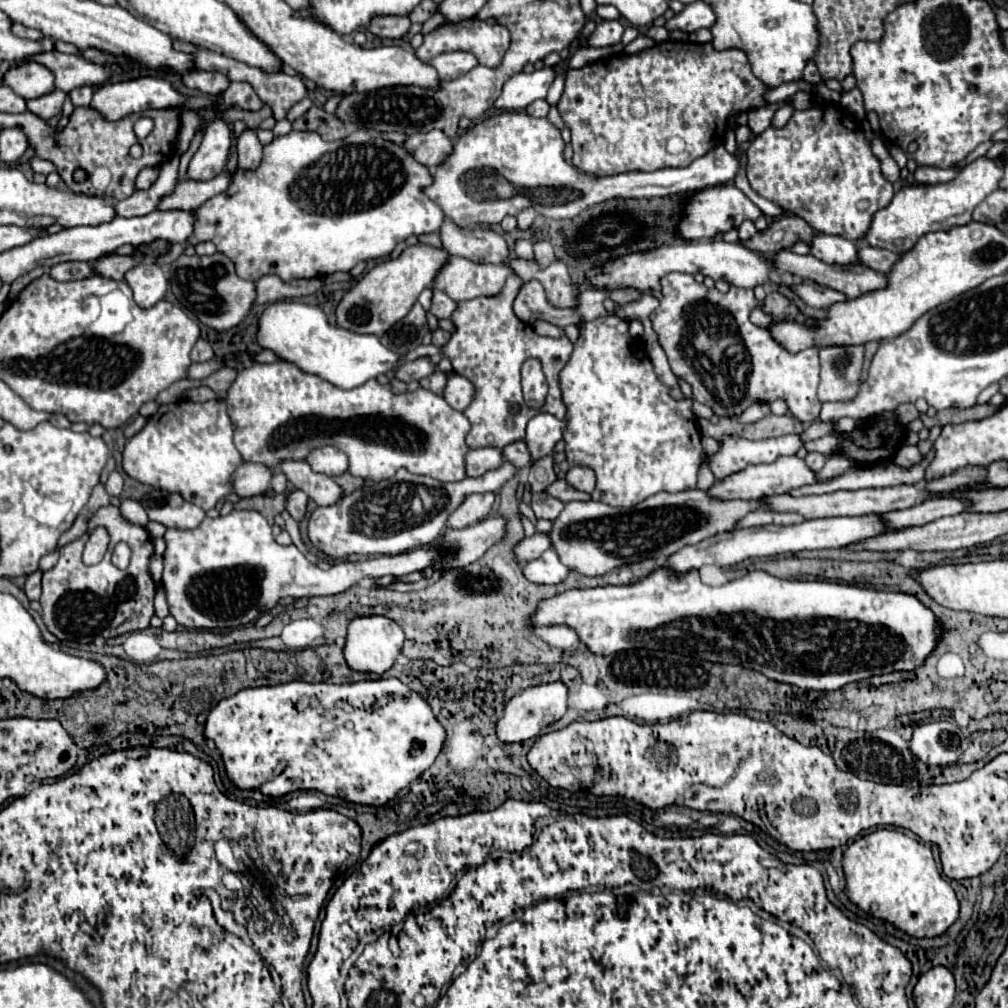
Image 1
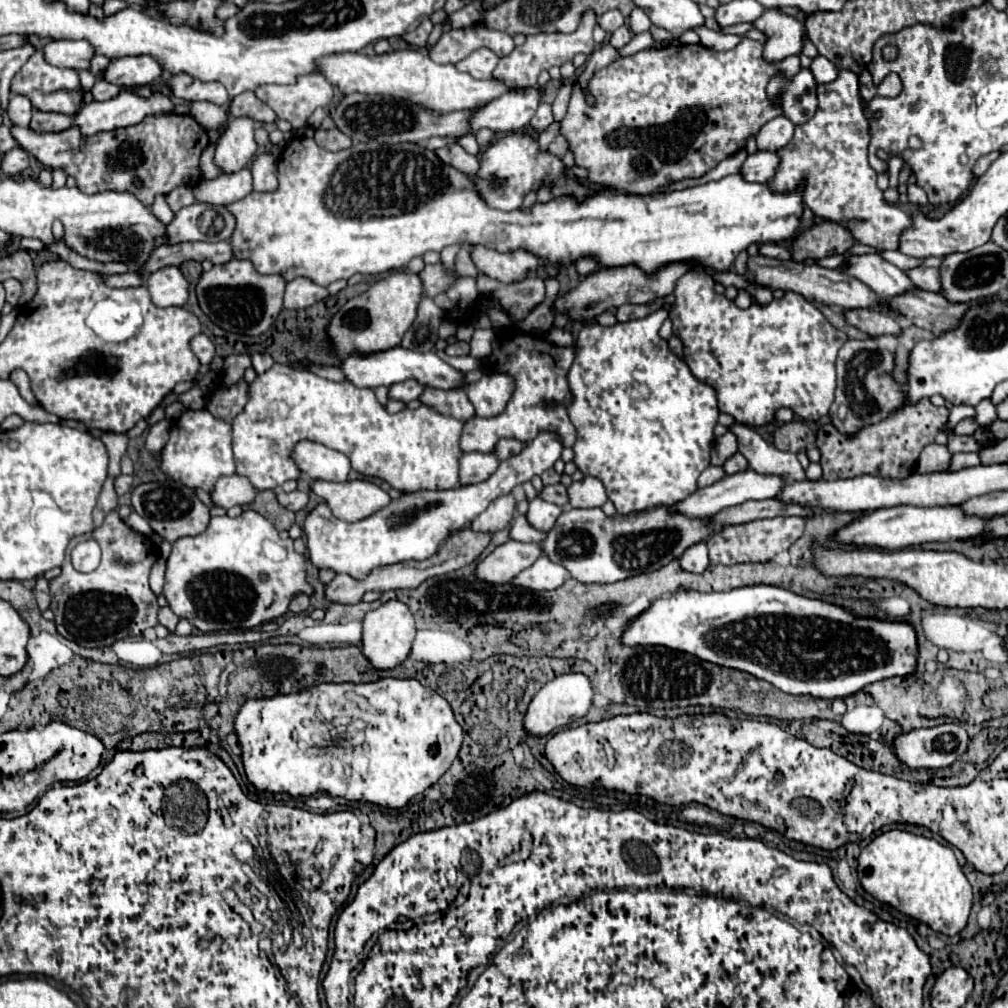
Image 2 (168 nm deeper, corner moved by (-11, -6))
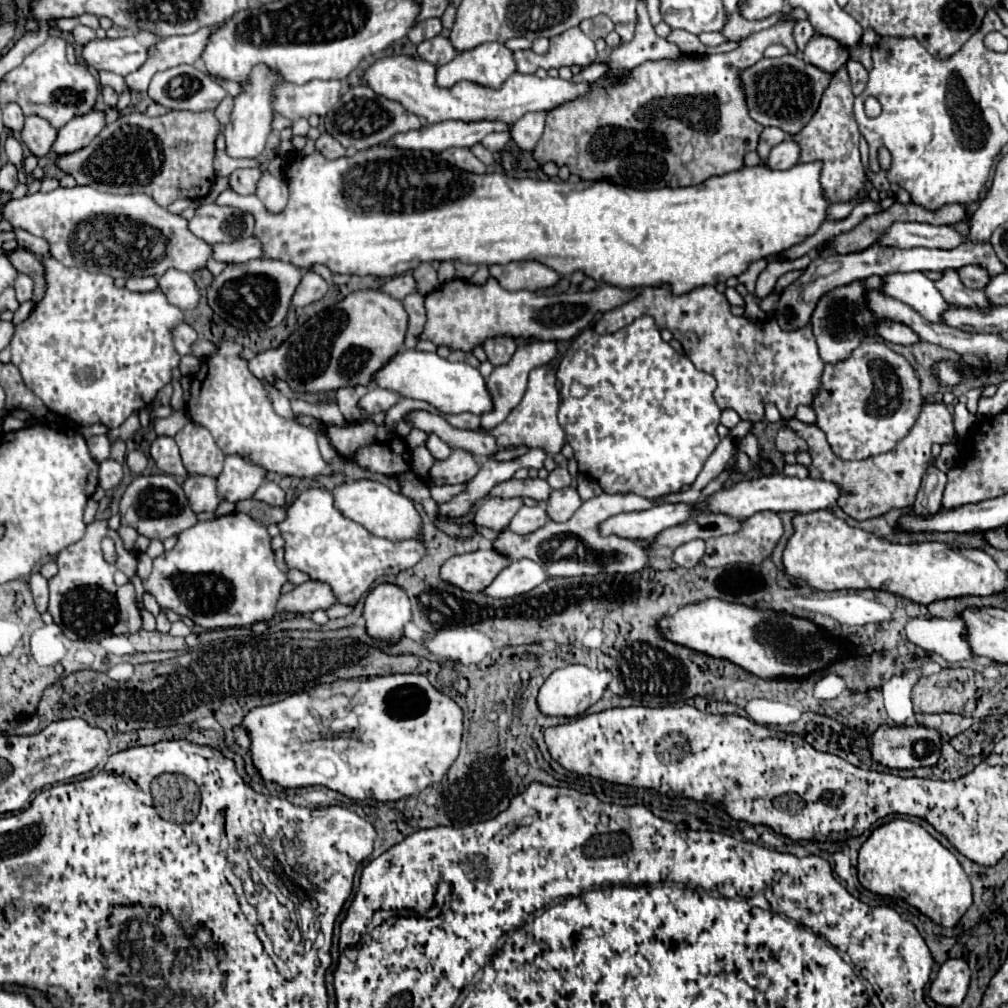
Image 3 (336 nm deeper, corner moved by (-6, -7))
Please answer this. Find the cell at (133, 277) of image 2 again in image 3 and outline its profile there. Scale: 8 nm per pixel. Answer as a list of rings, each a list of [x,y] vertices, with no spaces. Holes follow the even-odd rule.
[[[148,276],[148,278],[128,278],[126,288],[132,290],[132,292],[150,292],[150,290],[158,288],[158,282],[152,276]]]

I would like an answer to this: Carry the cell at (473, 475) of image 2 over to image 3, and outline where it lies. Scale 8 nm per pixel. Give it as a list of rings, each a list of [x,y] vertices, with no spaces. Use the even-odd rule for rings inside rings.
[[[454,450],[450,458],[436,460],[430,470],[430,480],[438,486],[442,484],[466,484],[474,474],[478,474],[480,462],[466,450]]]

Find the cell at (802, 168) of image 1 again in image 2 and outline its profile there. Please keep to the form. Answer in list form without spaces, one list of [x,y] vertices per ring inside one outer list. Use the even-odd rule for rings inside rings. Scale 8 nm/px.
[[[841,69],[833,83],[819,85],[819,109],[803,125],[795,127],[793,139],[779,151],[783,165],[779,173],[771,179],[775,189],[795,189],[795,185],[807,177],[807,193],[803,195],[805,205],[821,219],[847,225],[853,237],[875,249],[899,249],[899,237],[905,229],[913,225],[911,217],[903,213],[897,205],[887,205],[883,201],[883,191],[877,187],[877,173],[867,161],[867,141],[869,123],[861,109],[857,73],[851,69]]]

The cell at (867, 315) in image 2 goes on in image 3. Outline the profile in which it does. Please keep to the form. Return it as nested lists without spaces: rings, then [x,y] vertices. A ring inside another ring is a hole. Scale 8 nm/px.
[[[878,320],[876,332],[878,332],[878,336],[882,336],[886,342],[904,344],[904,346],[916,344],[916,342],[920,340],[906,324],[898,324],[898,322],[892,322],[892,320]]]

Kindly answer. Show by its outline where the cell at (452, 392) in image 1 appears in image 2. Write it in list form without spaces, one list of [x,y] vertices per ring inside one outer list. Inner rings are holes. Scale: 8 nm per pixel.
[[[485,373],[477,383],[467,387],[469,401],[479,417],[495,417],[505,411],[515,391],[515,379],[505,373]]]

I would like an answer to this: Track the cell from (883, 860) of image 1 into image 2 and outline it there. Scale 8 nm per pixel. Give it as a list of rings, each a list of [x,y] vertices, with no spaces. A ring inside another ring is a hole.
[[[891,829],[877,835],[859,855],[859,881],[875,899],[927,923],[933,931],[957,935],[967,925],[973,889],[951,847],[933,837]]]

